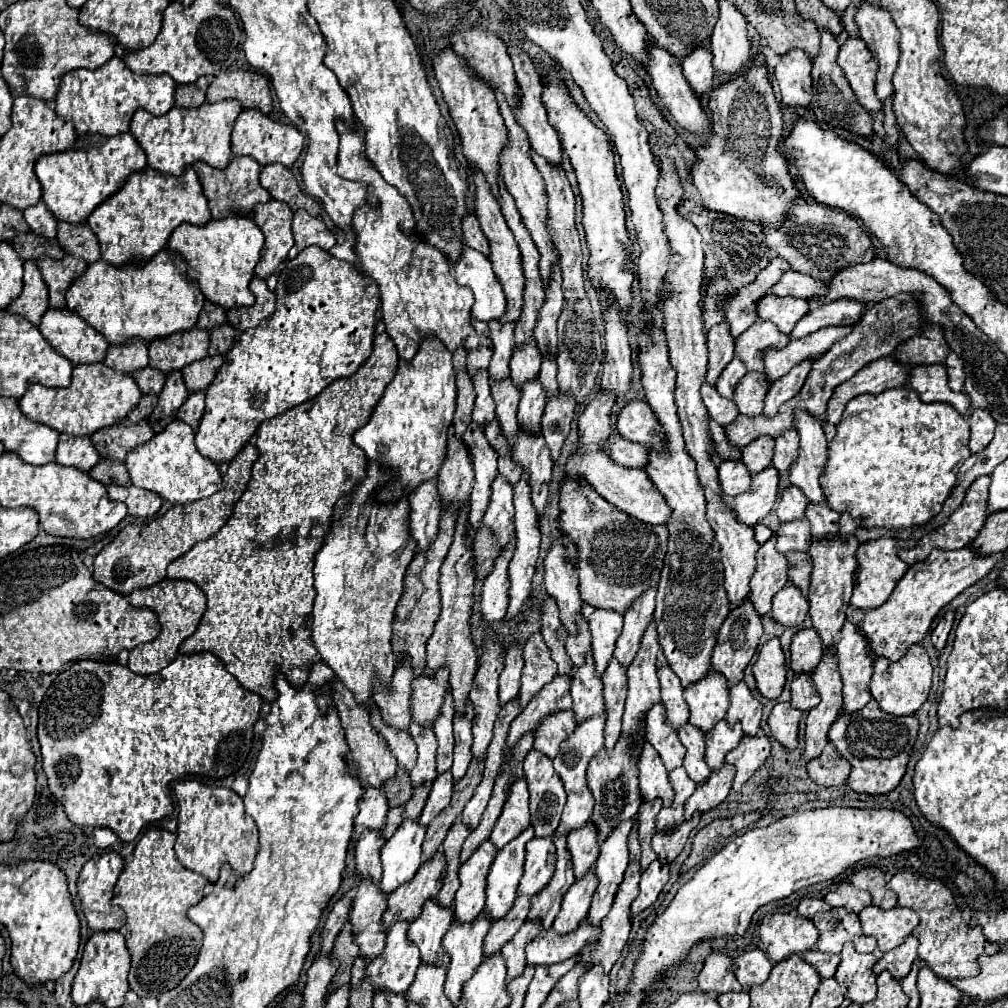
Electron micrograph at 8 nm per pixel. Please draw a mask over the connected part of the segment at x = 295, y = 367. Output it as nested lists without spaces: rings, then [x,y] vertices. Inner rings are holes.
[[[304,248],[296,258],[284,264],[274,292],[278,298],[274,314],[256,328],[248,328],[240,334],[206,390],[206,410],[196,430],[196,448],[218,464],[232,460],[252,438],[260,422],[318,396],[332,380],[354,374],[372,352],[380,290],[370,276],[364,276],[350,262],[338,260],[322,248]]]

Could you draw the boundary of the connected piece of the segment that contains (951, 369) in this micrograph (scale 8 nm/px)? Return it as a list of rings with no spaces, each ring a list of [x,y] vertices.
[[[950,352],[950,356],[946,358],[946,370],[950,376],[950,388],[954,388],[954,392],[962,392],[966,382],[966,364],[962,364],[962,360],[958,360],[958,356]]]

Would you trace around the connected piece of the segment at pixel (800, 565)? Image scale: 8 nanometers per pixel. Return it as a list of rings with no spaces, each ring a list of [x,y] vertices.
[[[790,552],[790,554],[786,554],[786,560],[790,564],[790,570],[788,570],[790,582],[794,586],[798,586],[804,596],[808,596],[810,574],[812,574],[812,558],[808,554],[802,554],[802,552]]]

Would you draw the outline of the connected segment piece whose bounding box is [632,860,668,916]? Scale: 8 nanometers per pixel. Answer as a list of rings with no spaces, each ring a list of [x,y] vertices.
[[[654,860],[654,862],[642,872],[640,894],[638,894],[638,898],[632,902],[632,916],[640,914],[644,908],[652,906],[666,882],[668,882],[668,862]]]

